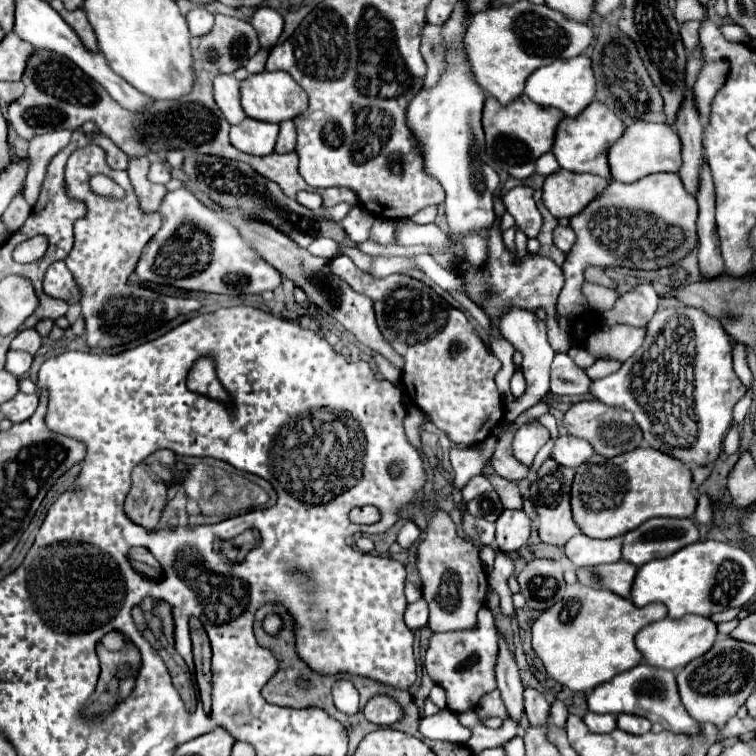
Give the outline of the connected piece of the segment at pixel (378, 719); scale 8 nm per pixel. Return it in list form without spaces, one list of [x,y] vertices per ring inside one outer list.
[[[373,696],[365,706],[365,718],[379,726],[391,726],[403,718],[403,708],[389,696]]]

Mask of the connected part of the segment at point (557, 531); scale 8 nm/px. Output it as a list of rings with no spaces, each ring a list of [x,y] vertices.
[[[549,456],[541,464],[541,468],[537,472],[537,480],[531,484],[531,500],[537,506],[537,516],[539,516],[539,538],[545,544],[565,546],[567,540],[581,534],[581,528],[577,528],[571,508],[569,508],[569,488],[573,484],[573,476],[575,476],[573,468],[565,468]]]

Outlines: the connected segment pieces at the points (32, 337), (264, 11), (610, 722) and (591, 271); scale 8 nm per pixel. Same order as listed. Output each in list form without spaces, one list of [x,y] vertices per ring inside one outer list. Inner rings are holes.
[[[23,330],[19,332],[13,342],[11,342],[11,350],[25,350],[29,354],[35,354],[43,344],[43,338],[37,334],[37,330]]]
[[[267,6],[257,8],[257,12],[251,18],[251,24],[259,34],[261,48],[265,50],[271,50],[283,32],[283,16],[277,10]]]
[[[587,712],[583,716],[583,722],[587,724],[587,728],[591,732],[597,732],[597,734],[605,734],[605,732],[611,732],[615,730],[617,726],[617,718],[613,714],[595,714],[595,712]]]
[[[587,268],[585,278],[587,278],[587,282],[595,282],[595,284],[601,284],[601,286],[611,288],[611,290],[617,288],[617,284],[611,282],[611,280],[605,276],[605,268]]]

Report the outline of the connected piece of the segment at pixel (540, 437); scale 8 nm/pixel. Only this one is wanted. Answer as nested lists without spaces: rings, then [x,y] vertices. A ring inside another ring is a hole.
[[[537,420],[523,424],[513,438],[513,454],[517,456],[519,462],[531,466],[535,454],[547,440],[549,440],[549,430],[543,424],[539,424]]]

